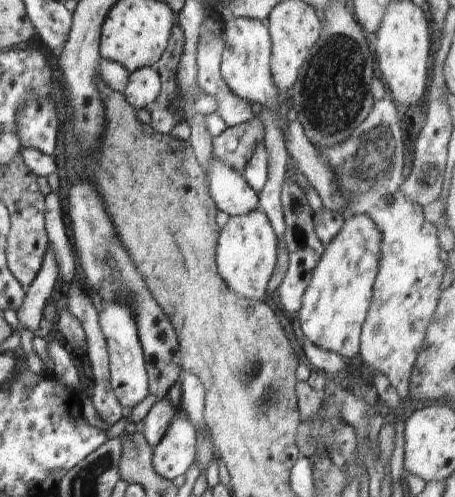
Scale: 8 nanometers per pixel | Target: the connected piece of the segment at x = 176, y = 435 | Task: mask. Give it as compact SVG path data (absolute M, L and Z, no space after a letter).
M178 380L168 391L167 397L176 408L166 434L153 448L152 464L154 470L165 479L172 480L185 474L195 462L197 428L180 412L180 388Z

